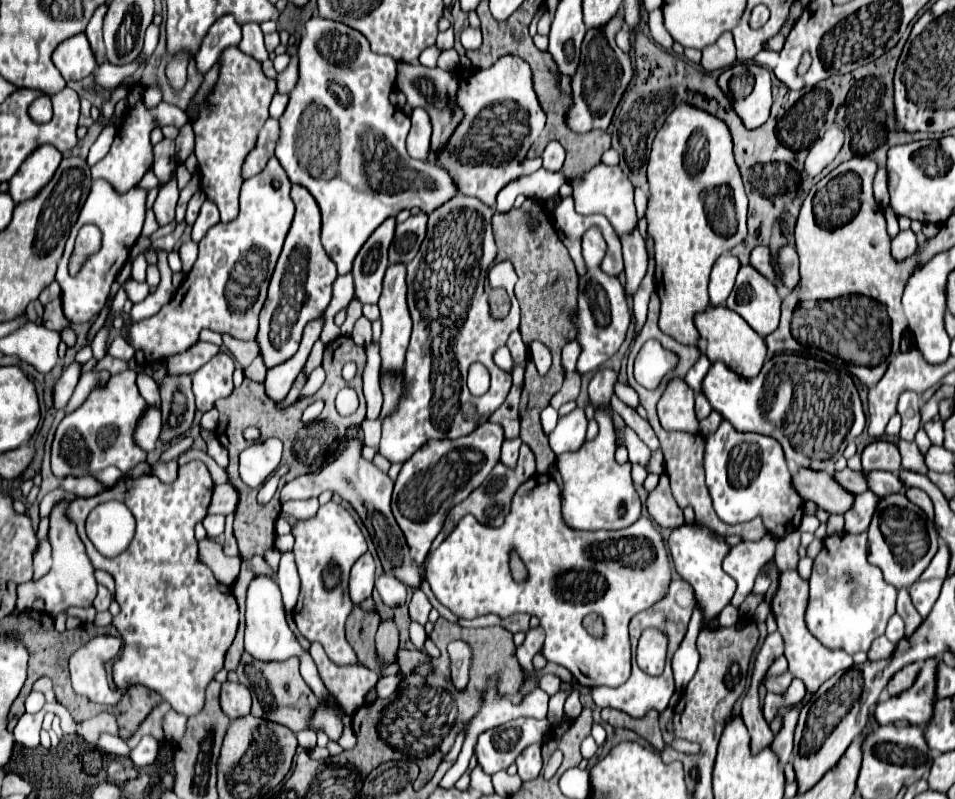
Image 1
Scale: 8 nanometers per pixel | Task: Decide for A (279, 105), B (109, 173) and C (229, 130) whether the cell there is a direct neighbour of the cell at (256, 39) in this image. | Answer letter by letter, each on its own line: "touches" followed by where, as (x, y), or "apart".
A: apart
B: apart
C: touches (249, 55)

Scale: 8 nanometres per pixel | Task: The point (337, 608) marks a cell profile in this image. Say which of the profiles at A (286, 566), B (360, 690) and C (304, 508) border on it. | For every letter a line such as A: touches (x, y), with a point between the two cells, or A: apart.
A: touches (299, 579)
B: touches (329, 657)
C: touches (310, 517)

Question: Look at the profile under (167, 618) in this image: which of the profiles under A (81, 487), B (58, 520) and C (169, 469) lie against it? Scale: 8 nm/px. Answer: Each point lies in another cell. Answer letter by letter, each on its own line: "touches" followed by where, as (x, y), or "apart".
A: touches (93, 495)
B: touches (80, 538)
C: touches (167, 483)

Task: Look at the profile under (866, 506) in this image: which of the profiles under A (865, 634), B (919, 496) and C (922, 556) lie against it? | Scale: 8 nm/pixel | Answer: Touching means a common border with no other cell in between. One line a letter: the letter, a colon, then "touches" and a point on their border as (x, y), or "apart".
A: touches (855, 533)
B: apart
C: touches (876, 509)

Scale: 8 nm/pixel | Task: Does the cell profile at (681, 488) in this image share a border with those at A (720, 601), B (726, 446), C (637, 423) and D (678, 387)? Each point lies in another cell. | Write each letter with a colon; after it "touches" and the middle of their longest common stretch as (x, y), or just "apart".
A: touches (704, 526)
B: touches (709, 492)
C: touches (655, 433)
D: touches (661, 424)

